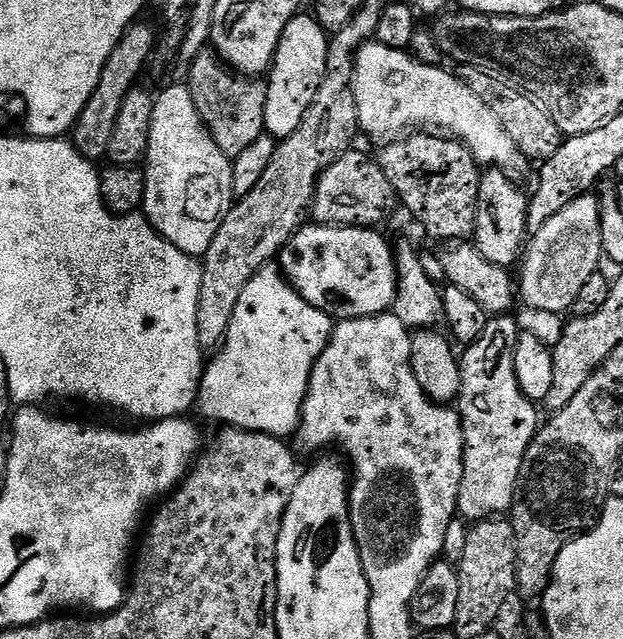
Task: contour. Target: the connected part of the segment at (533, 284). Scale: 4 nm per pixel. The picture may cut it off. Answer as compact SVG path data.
M592 194L575 196L565 208L554 214L554 218L531 233L524 249L520 276L518 272L518 296L534 311L567 313L582 286L601 267L600 260L604 256L601 201L594 197Z

